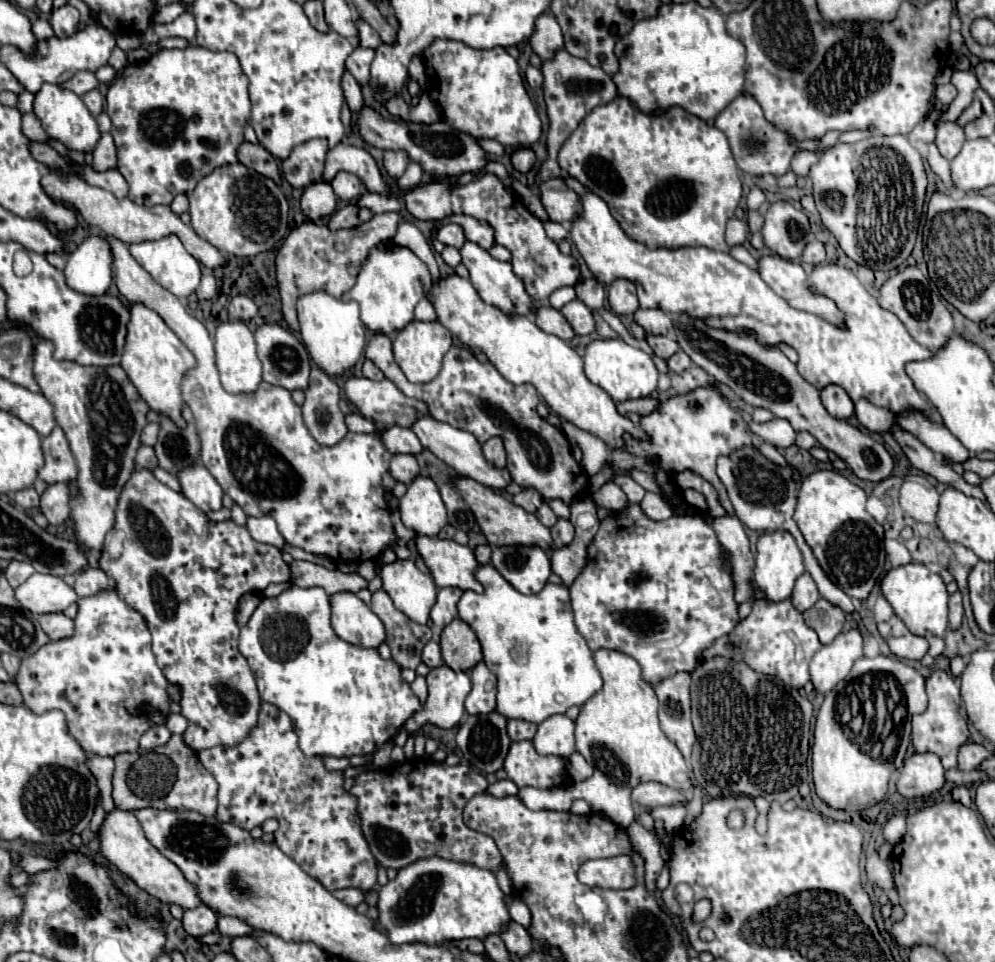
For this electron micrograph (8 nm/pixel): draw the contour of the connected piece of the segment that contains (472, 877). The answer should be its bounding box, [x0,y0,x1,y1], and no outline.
[378,856,510,944]

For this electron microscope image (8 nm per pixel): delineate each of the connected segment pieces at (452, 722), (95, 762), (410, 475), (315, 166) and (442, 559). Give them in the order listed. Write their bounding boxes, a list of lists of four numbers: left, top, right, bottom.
[[403,666,470,758],[86,756,114,812],[390,454,420,486],[282,140,328,188],[416,536,484,594]]

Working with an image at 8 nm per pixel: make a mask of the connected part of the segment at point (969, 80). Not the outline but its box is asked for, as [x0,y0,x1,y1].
[938,70,978,125]

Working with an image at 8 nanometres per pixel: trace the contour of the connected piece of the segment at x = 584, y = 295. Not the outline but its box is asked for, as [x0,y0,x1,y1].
[574,278,606,310]

